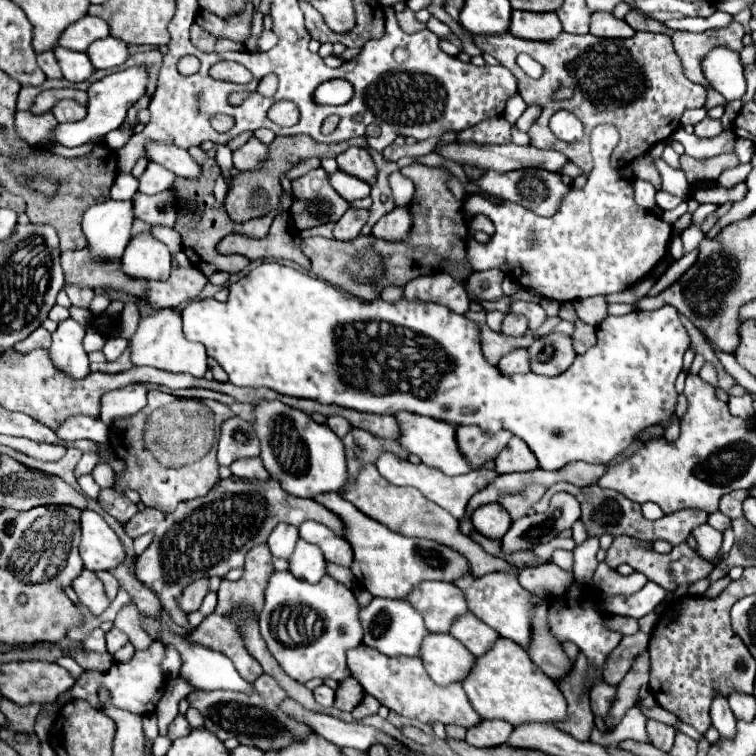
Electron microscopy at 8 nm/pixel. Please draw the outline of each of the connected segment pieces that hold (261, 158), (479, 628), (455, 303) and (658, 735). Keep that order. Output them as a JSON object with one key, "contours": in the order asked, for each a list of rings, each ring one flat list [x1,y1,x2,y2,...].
{"contours":[[[254,136,234,152,234,166,238,170,258,170,268,160,268,146]],[[464,614,462,618,458,618,452,624,450,634,458,638,474,656,486,654,500,638,500,634,496,634,488,624,480,622,480,618,476,618,474,614]],[[430,274,414,278,404,286,404,296,410,300,424,300,424,302,438,302,448,306,450,310,464,314,470,306,470,298,450,274]],[[648,720,646,730,648,730,648,736,652,740,652,746,660,748,662,752,670,752,672,744,674,744,674,734,676,734,676,730,672,726,658,722,658,720]]]}

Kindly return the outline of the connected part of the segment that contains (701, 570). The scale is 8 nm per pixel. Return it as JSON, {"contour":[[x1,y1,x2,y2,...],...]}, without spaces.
{"contour":[[618,536,618,538,612,542,612,546,610,546,608,554,606,554,606,564,608,564,610,568,616,568,616,566,620,566,620,564,624,564,624,562,630,564,636,572,642,572,648,580,660,584,662,588,666,588,666,590,670,590,670,592,674,590,674,586,694,584,694,582,706,578,706,576,714,570,712,562,704,562,704,558,700,558,686,542,680,544,680,546,674,546,670,554,658,554,658,552,654,552,654,550,642,548,634,538]]}

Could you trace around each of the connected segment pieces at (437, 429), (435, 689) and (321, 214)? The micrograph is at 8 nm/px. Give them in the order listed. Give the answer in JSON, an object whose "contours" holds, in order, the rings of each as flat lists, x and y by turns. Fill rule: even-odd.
{"contours":[[[400,412,396,414,396,422,398,422,398,430,400,436,396,438,398,444,408,450,410,454,416,454,424,464,440,468,444,474,448,476,456,476,456,474,466,474,470,472,470,464,462,458,462,454,456,448,456,432,454,426,428,418,428,416,420,416,420,414,412,414,412,412]],[[364,644,348,650,346,656,348,656,348,668,352,676,362,684,366,694,374,696,382,706,406,718,416,718,424,724,438,720,442,724,460,724,466,728,480,722,480,716,474,712,474,708,470,706,464,694,464,688,460,684,450,684,446,688,434,684,428,672,424,670,420,658,408,658,408,656,390,658]],[[316,168,310,174,294,180,292,190,296,202,292,204,290,214,298,230,338,222,338,218,350,208,350,204,328,182,324,168]]]}

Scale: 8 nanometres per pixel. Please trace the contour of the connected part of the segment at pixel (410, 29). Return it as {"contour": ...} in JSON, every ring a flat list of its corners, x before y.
{"contour":[[404,8,402,12,396,12,396,18,398,18,400,28,408,34,414,34,414,32,420,32,422,28,426,28,422,22,416,20,416,14,410,8]]}

